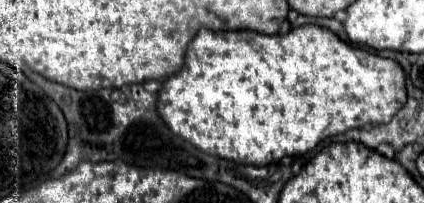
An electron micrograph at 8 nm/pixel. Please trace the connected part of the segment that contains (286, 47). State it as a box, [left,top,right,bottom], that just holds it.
[157,24,405,166]

